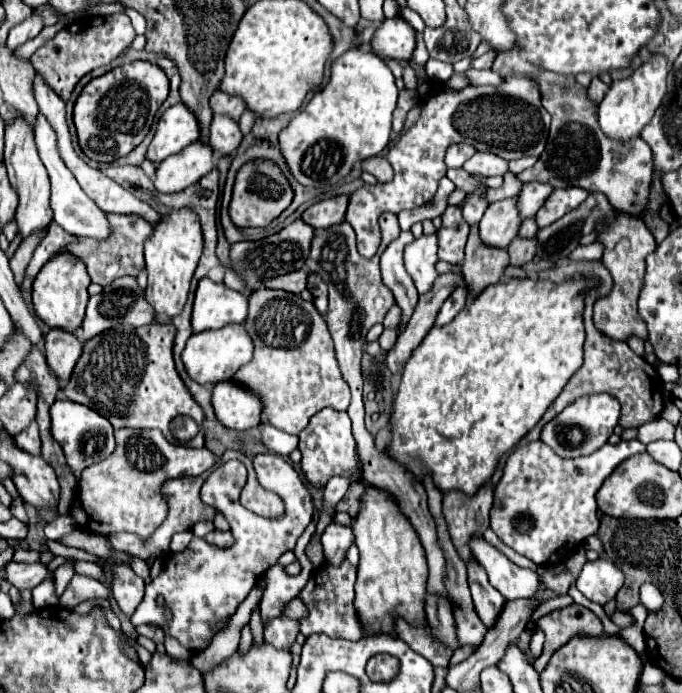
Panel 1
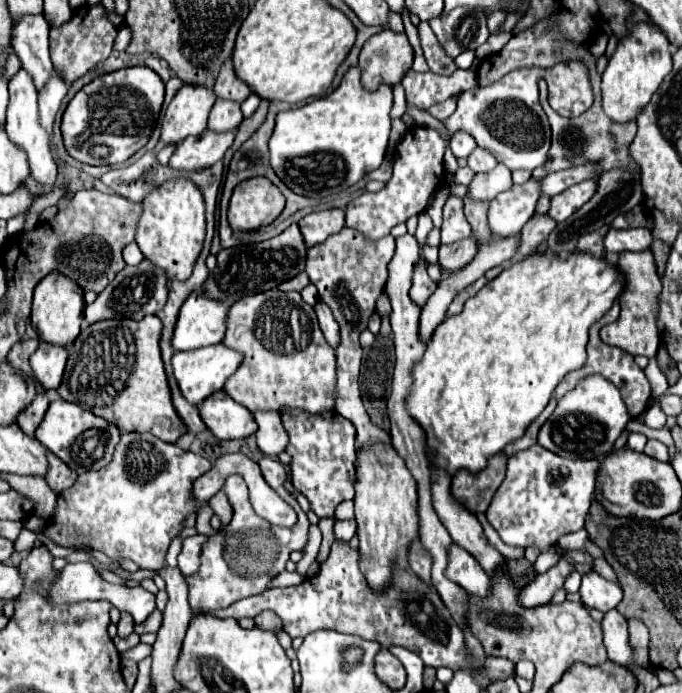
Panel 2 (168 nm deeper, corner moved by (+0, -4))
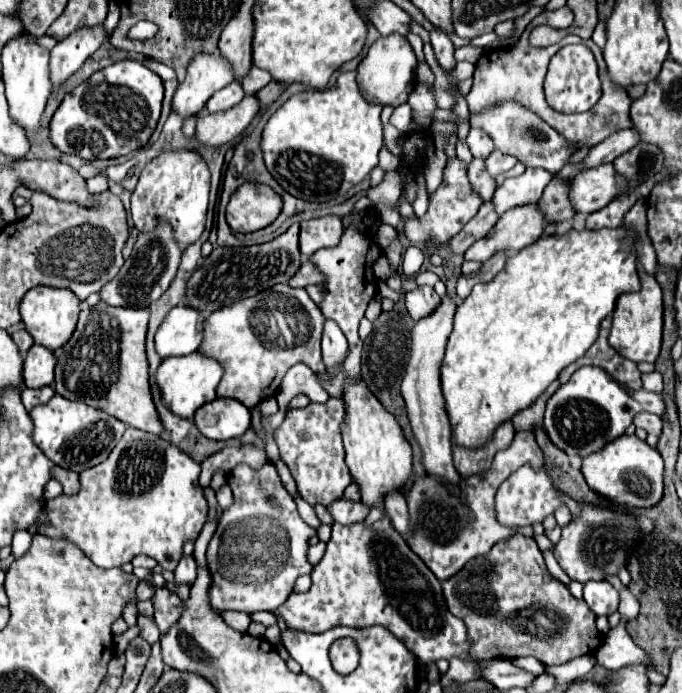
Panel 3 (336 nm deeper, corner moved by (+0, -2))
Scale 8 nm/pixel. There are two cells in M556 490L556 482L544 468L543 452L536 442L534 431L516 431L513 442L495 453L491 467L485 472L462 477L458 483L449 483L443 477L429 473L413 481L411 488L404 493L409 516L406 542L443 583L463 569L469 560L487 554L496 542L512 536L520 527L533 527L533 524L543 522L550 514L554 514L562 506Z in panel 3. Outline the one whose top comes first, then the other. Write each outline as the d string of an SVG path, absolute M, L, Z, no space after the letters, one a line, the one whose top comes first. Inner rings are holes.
M516 431L513 442L495 453L487 471L462 477L458 483L449 483L443 477L426 473L416 478L408 492L404 493L409 516L406 542L440 582L463 569L469 560L487 554L496 542L516 532L498 522L496 494L511 474L526 465L535 472L541 472L544 469L543 452L536 442L534 431Z
M526 465L511 474L496 494L496 514L498 522L509 528L519 529L522 526L532 526L537 522L543 522L550 514L562 506L562 502L557 495L557 485L546 469L535 472L531 466Z

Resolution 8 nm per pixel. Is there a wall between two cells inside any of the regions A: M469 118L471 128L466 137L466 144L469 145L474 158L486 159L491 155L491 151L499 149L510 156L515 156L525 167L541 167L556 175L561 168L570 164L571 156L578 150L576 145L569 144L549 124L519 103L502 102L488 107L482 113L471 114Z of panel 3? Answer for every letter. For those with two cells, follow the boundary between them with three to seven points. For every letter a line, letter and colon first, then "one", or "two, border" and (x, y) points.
A: two, border (471, 127), (480, 127), (491, 138), (495, 149)

